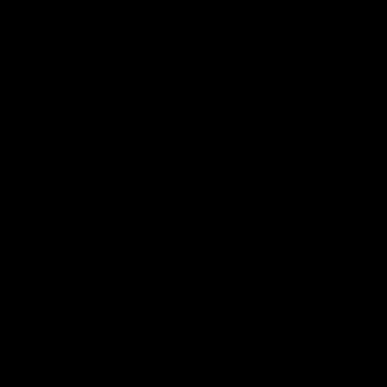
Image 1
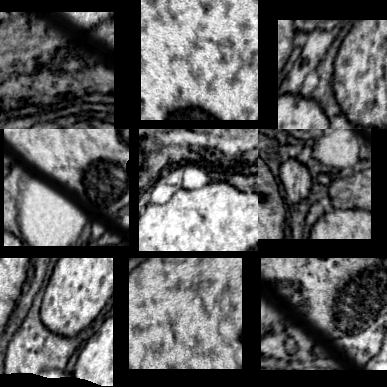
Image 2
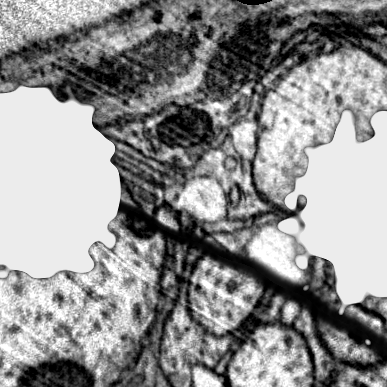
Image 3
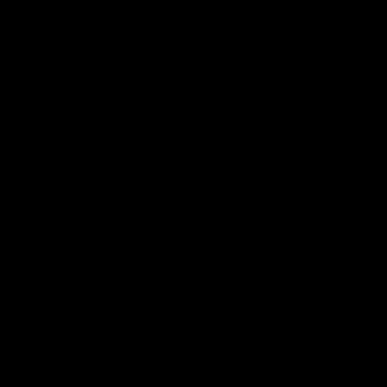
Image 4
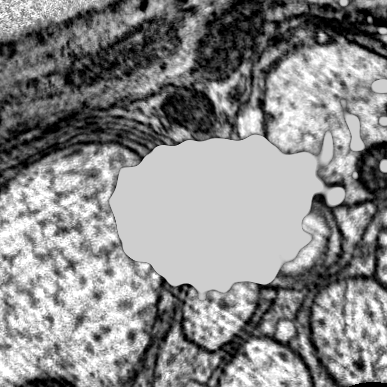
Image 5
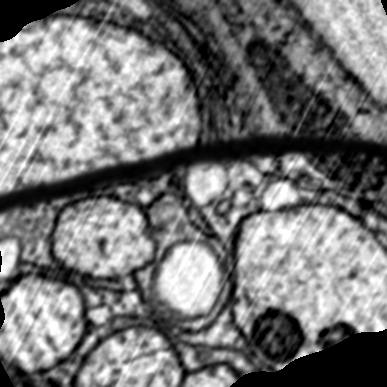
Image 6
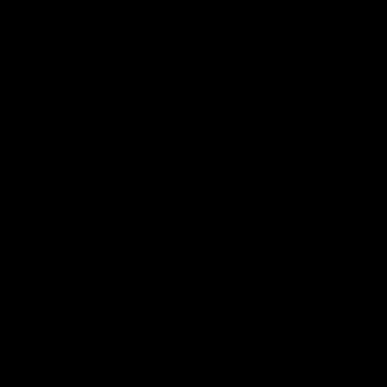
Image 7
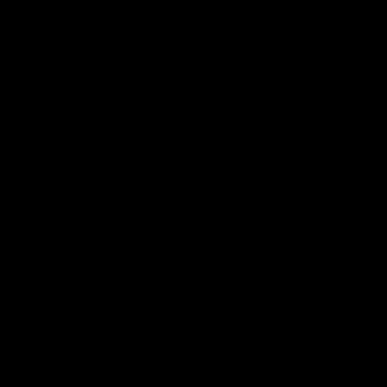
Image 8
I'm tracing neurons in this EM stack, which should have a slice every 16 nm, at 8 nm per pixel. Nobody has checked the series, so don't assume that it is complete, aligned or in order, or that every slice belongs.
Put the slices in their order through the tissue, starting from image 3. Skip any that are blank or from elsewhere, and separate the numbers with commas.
3, 5, 6, 2

